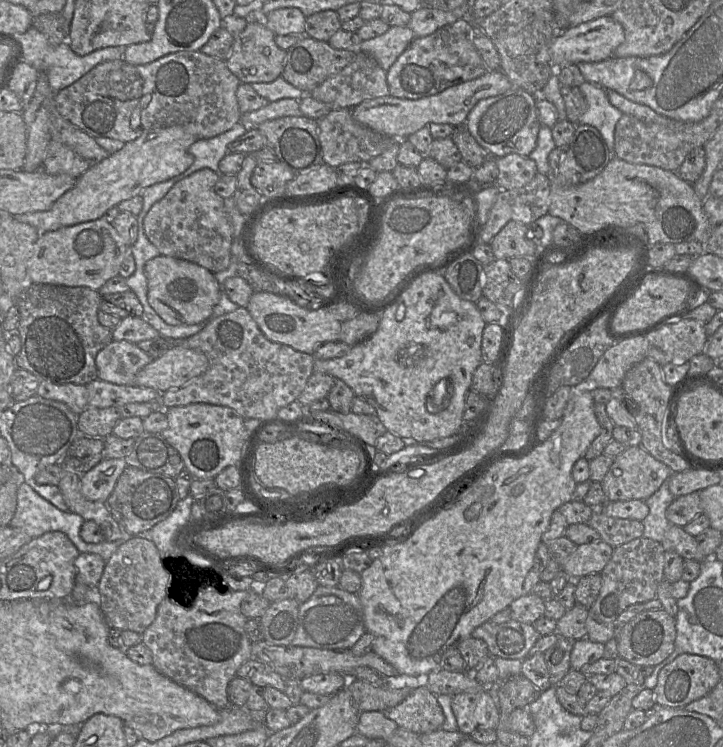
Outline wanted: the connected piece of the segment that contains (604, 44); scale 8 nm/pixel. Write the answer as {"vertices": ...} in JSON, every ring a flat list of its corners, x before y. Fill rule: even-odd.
{"vertices":[[602,16,584,22,577,26,568,27,559,32,550,44,550,56,555,67,559,68,580,62,600,62,614,55,615,49,625,40,622,25,609,16]]}

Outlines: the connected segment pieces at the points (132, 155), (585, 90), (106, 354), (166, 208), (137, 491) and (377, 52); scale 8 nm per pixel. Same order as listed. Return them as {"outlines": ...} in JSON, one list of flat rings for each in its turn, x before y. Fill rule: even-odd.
{"outlines":[[[174,125,143,133,127,142,117,152,109,154,101,162,89,167,77,180,76,185,61,196,52,207,43,212,14,216,39,231,39,236,61,227,97,220,112,207,134,196,141,195,145,188,167,181,187,170,194,162,190,146,198,139,182,126]],[[589,81,579,87,587,101,587,110,579,123,595,127,603,136,610,152,614,152,614,130,623,113,614,107,605,89]],[[113,340,96,356,97,378,112,384,136,386,137,373,153,360,137,344]],[[209,168,198,170,178,181,162,199,152,205,143,221,144,231,161,255,196,263,212,273,229,267,233,258,233,226,225,210,224,199,215,192,220,175]],[[127,465,105,503,119,526,127,534,136,536,166,519,179,500,175,478]],[[390,26,384,34,361,41,360,51,373,57,387,71,414,38,408,26]]]}

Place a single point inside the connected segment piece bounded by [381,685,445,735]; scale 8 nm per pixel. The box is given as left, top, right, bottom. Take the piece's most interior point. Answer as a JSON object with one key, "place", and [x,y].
{"place":[420,712]}

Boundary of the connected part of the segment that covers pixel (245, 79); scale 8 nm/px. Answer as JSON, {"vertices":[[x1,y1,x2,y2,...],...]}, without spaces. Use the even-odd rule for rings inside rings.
{"vertices":[[261,19,248,21,245,29,234,37,232,51,226,60,226,64,229,70,242,83,266,83,281,77,287,50,283,50,277,46,275,36]]}

